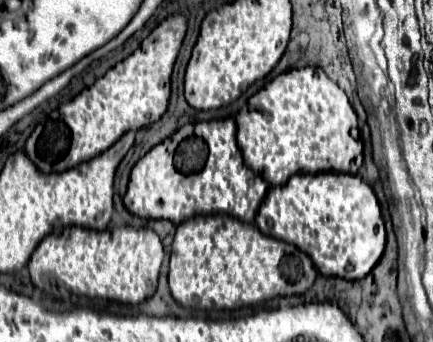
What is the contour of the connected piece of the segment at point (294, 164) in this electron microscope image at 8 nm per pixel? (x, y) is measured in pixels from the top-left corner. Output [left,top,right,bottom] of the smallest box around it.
[236,68,362,186]

